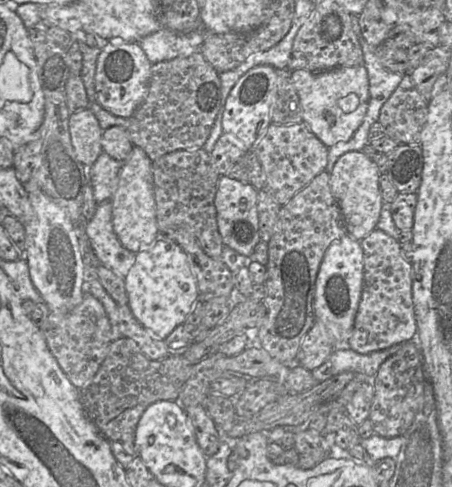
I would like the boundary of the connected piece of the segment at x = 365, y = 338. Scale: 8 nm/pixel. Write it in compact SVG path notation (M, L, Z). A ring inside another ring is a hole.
M378 228L360 242L364 258L363 290L348 349L365 355L416 340L418 328L412 296L413 268L403 255L401 243Z

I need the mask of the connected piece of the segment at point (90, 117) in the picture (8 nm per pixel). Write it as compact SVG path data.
M90 107L70 114L71 144L76 157L86 168L90 168L103 151L102 132Z

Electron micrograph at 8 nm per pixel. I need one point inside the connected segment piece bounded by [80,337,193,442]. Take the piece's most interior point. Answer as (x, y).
(127, 382)

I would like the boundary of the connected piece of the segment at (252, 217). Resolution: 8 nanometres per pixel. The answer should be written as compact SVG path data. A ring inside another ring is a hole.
M225 174L220 176L215 195L217 225L224 246L246 257L253 253L256 245L261 241L257 208L258 192L250 183L241 182Z

